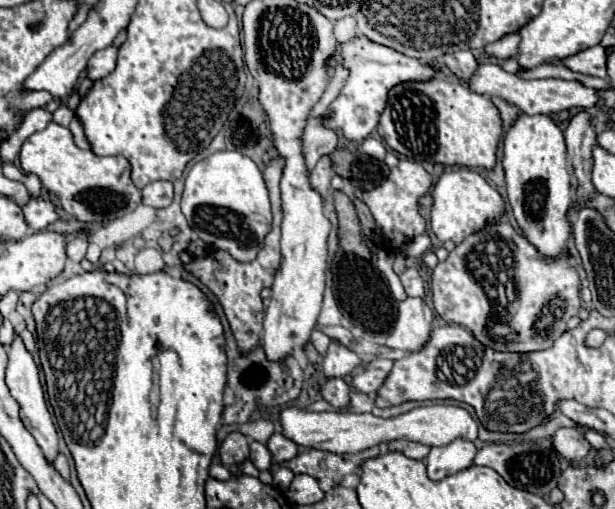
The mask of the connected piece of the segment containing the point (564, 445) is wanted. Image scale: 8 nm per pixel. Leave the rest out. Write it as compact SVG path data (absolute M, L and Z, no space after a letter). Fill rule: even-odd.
M562 427L554 433L554 449L566 461L580 461L590 453L592 445L580 435L576 427Z

